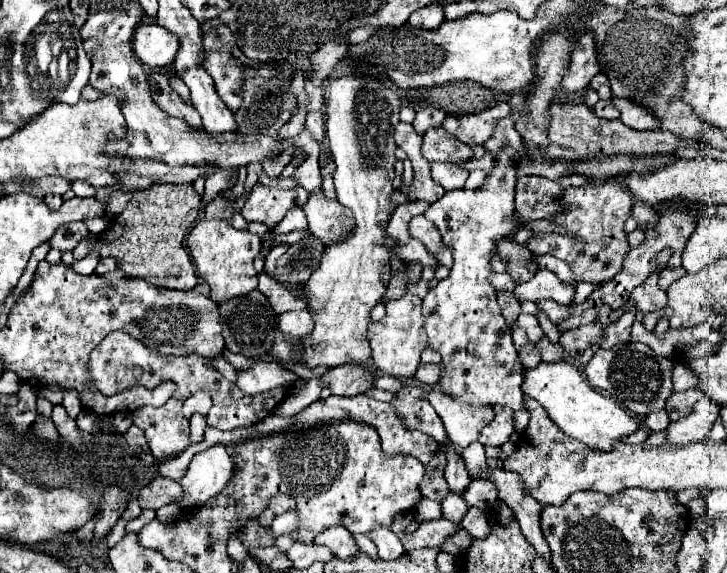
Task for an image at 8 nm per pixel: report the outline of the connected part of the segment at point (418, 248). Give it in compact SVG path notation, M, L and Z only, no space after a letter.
M410 240L408 244L396 246L396 254L402 262L420 262L424 266L436 266L438 262L430 256L430 252L426 252L426 248L418 242L418 240Z

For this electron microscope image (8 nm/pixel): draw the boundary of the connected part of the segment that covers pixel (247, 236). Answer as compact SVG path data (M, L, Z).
M202 218L192 226L186 244L188 244L188 254L198 274L210 286L210 298L216 304L222 304L236 296L246 296L258 286L258 272L254 270L254 258L260 252L262 244L260 236L250 234L248 230L236 230L226 220Z

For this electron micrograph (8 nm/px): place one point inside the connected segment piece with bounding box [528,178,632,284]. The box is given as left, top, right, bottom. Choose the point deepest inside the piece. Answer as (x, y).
(597, 213)

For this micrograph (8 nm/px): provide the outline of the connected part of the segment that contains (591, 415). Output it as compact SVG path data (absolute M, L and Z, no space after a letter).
M566 360L550 362L550 364L540 362L534 368L526 368L524 370L524 394L528 398L538 400L546 408L546 412L554 420L554 424L566 436L580 440L588 448L608 452L608 450L612 450L612 442L618 442L640 428L638 422L628 412L624 412L612 398L608 398L608 396L600 394L596 388L592 388L588 384L588 380L582 378L580 370Z

